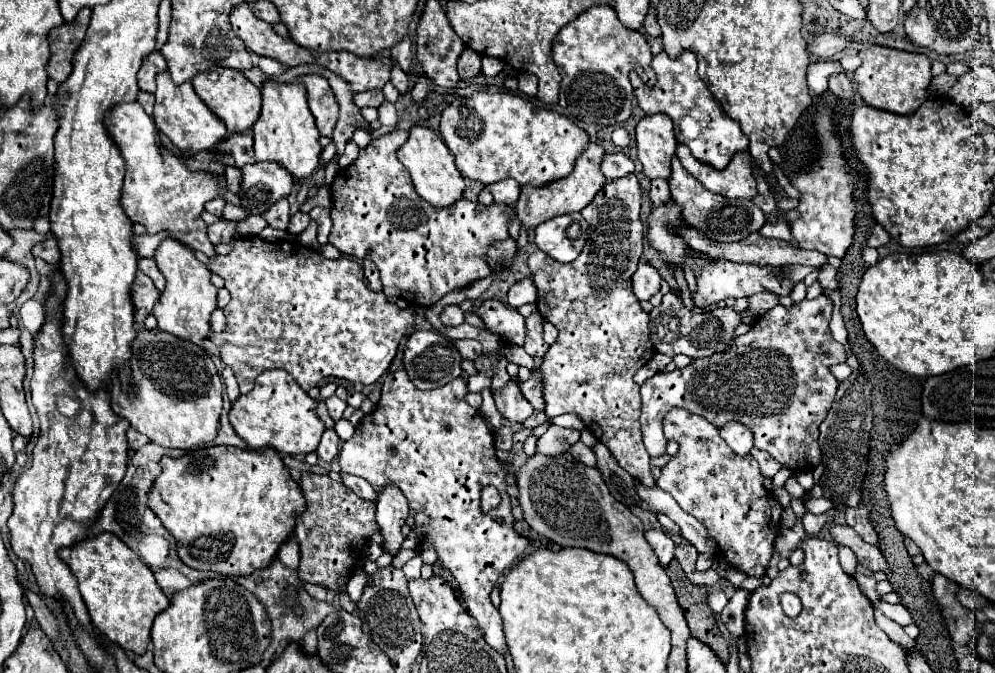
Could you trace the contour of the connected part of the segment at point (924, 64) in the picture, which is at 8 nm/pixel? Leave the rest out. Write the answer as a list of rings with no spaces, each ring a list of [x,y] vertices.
[[[871,45],[859,51],[859,57],[863,59],[863,63],[855,71],[855,83],[859,95],[867,105],[897,115],[909,115],[929,97],[927,87],[933,75],[931,75],[931,59],[925,53],[909,53],[883,45]]]

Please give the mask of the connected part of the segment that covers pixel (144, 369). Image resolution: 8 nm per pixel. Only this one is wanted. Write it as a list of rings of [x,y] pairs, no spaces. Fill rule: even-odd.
[[[141,329],[133,341],[133,393],[125,395],[119,381],[111,385],[111,409],[153,443],[171,449],[191,449],[217,437],[223,407],[223,383],[205,349],[159,329]]]

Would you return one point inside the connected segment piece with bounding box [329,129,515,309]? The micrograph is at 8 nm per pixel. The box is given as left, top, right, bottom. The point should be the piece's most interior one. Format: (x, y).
(422, 254)

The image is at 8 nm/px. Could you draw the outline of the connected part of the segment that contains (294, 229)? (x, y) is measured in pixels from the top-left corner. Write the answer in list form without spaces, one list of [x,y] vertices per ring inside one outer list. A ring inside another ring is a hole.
[[[297,211],[295,215],[291,215],[291,221],[289,221],[289,229],[287,231],[289,233],[301,233],[307,225],[309,225],[309,215]]]

